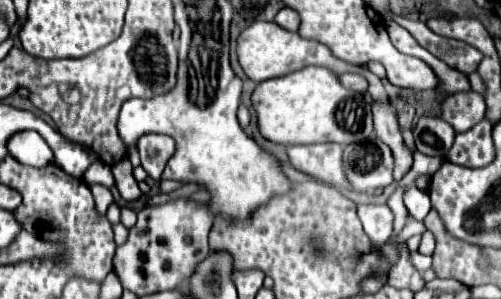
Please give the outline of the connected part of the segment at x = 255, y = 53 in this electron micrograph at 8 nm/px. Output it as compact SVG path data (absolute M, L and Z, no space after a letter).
M255 21L251 27L247 27L239 35L239 39L237 39L237 59L239 59L239 65L245 71L245 75L255 83L261 83L261 81L267 81L267 79L273 79L273 77L279 77L279 75L283 77L283 75L289 75L297 69L309 67L309 65L325 65L327 69L333 69L335 73L357 71L357 67L335 59L325 45L321 45L317 41L303 39L297 33L285 31L273 21Z

